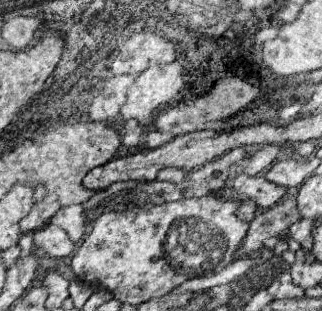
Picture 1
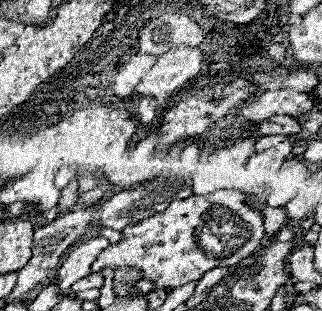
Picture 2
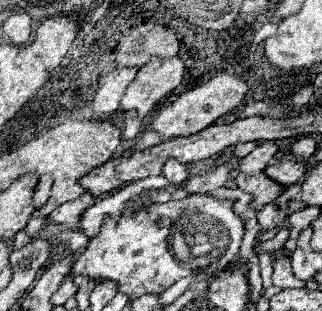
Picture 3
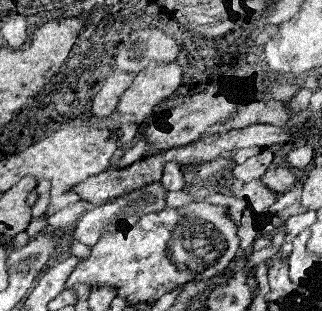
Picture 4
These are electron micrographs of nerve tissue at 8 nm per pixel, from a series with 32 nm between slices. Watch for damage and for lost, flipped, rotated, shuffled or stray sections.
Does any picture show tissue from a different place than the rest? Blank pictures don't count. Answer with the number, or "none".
none

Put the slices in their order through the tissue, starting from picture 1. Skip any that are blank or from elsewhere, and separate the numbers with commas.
1, 3, 4, 2

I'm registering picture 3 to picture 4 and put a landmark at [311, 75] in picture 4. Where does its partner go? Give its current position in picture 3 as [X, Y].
[313, 69]

